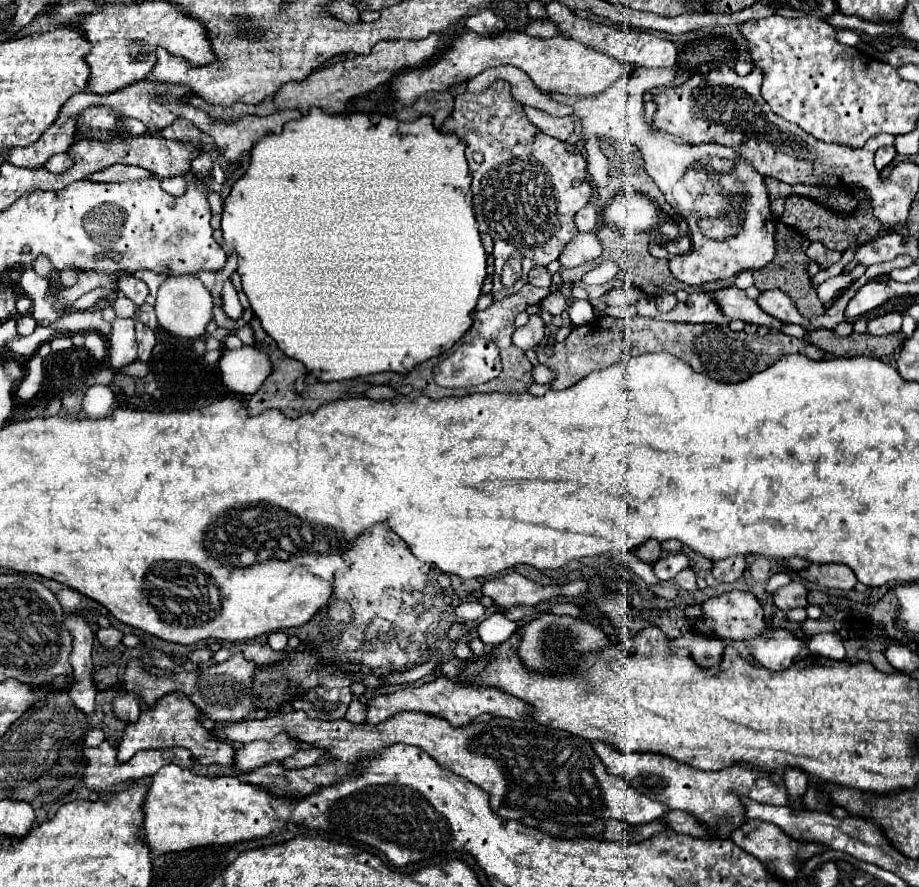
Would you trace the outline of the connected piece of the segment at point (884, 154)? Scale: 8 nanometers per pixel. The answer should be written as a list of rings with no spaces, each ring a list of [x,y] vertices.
[[[883,146],[883,148],[879,148],[877,150],[877,154],[875,154],[875,168],[877,170],[883,170],[893,158],[895,158],[895,148],[893,146]]]

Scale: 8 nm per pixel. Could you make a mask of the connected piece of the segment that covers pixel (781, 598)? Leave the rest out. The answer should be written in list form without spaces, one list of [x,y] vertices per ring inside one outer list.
[[[791,582],[783,588],[777,588],[773,592],[773,604],[779,610],[791,610],[791,608],[805,608],[807,606],[807,588],[801,582]]]

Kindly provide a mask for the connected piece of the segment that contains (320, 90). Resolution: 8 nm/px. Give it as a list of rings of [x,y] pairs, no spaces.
[[[429,34],[423,40],[381,40],[379,44],[373,46],[371,54],[367,56],[359,56],[359,58],[351,58],[345,62],[335,62],[333,66],[315,70],[311,76],[307,76],[303,82],[291,82],[281,86],[281,90],[275,96],[265,98],[261,104],[257,106],[247,106],[247,104],[235,104],[231,108],[221,108],[221,106],[213,106],[207,104],[205,100],[201,100],[195,94],[187,96],[187,102],[193,104],[195,108],[201,108],[209,114],[209,118],[219,120],[219,122],[235,122],[235,118],[241,118],[245,114],[255,114],[255,116],[269,116],[275,112],[283,112],[283,110],[299,110],[301,114],[307,114],[309,108],[323,108],[331,114],[341,114],[347,108],[347,102],[359,94],[371,92],[373,88],[377,88],[379,84],[385,84],[399,68],[409,66],[415,68],[421,62],[429,60],[439,46],[441,36],[439,34]]]

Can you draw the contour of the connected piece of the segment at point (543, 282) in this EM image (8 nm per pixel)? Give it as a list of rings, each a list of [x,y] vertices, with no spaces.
[[[535,266],[529,270],[529,282],[533,286],[551,286],[551,274],[545,266]]]

